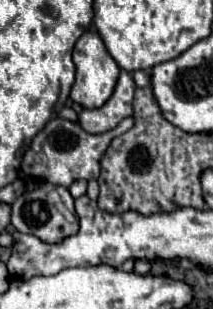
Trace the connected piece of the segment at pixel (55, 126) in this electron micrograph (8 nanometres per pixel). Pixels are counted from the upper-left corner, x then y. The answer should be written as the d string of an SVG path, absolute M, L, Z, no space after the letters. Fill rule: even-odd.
M52 118L32 140L30 148L22 158L22 172L26 176L56 184L56 186L70 186L76 180L92 180L100 176L100 158L108 148L114 136L124 134L132 128L132 118L124 118L114 130L104 134L88 134L80 128L78 122L68 122L62 118Z

